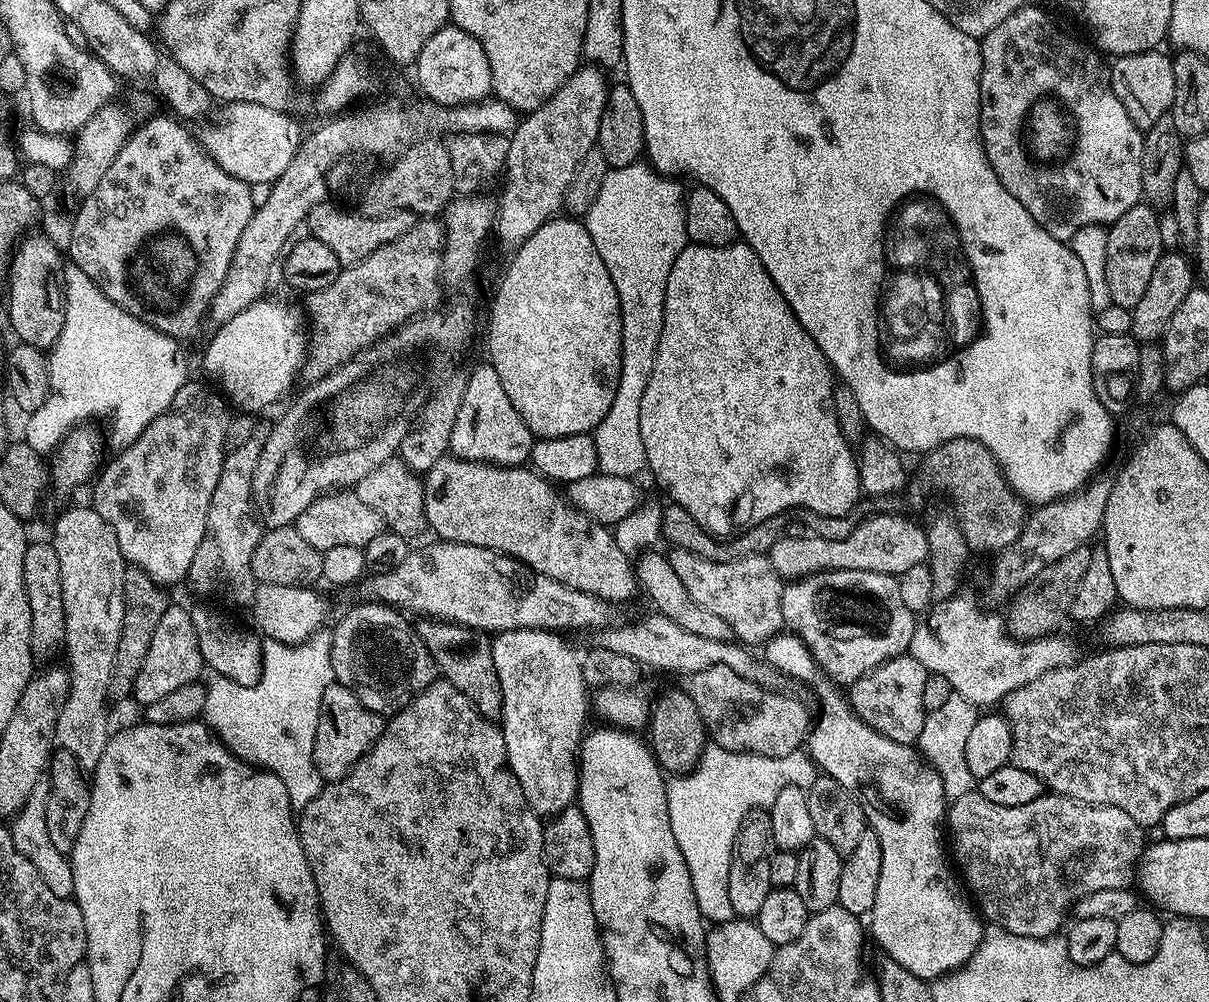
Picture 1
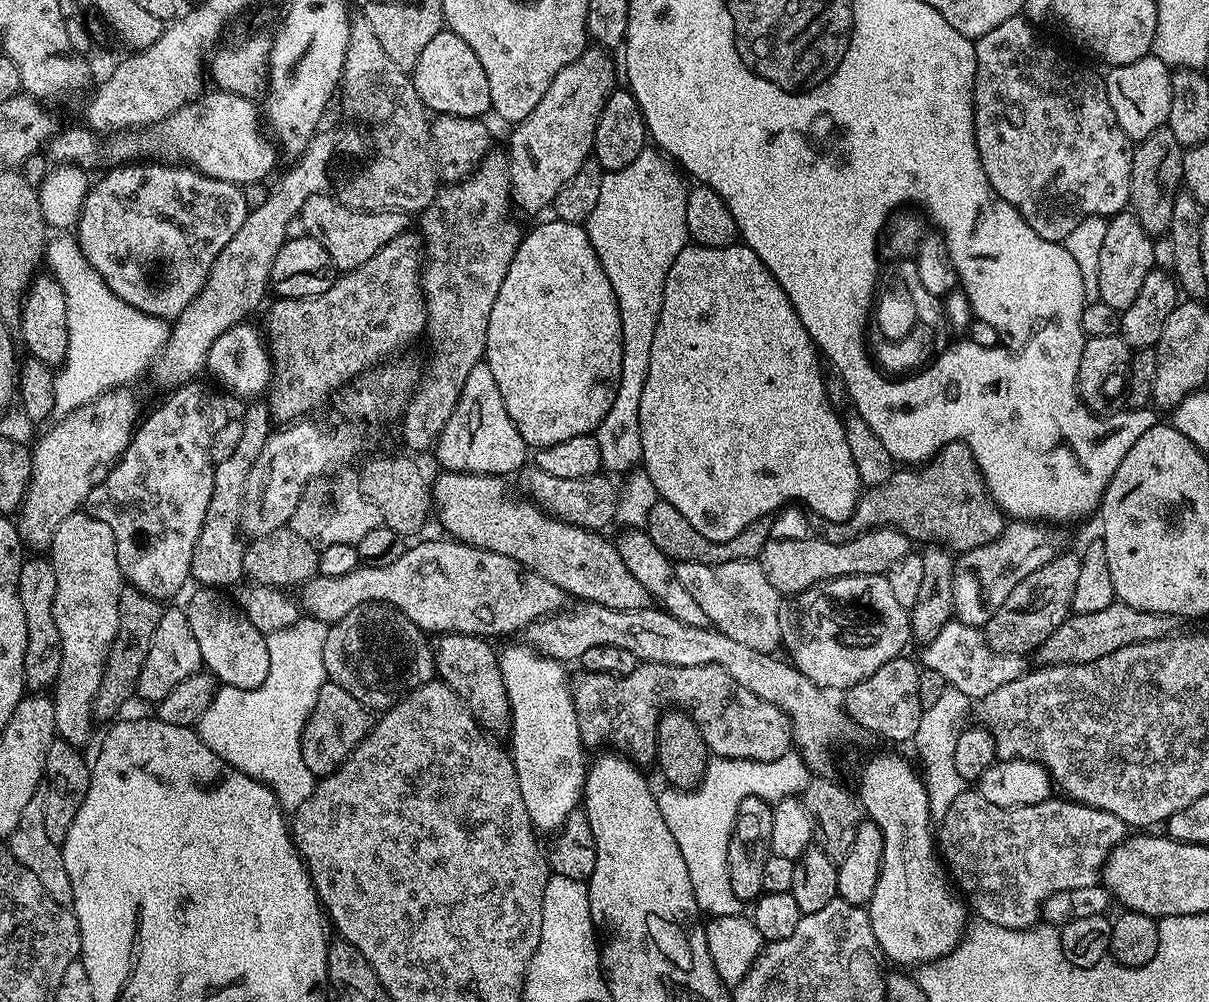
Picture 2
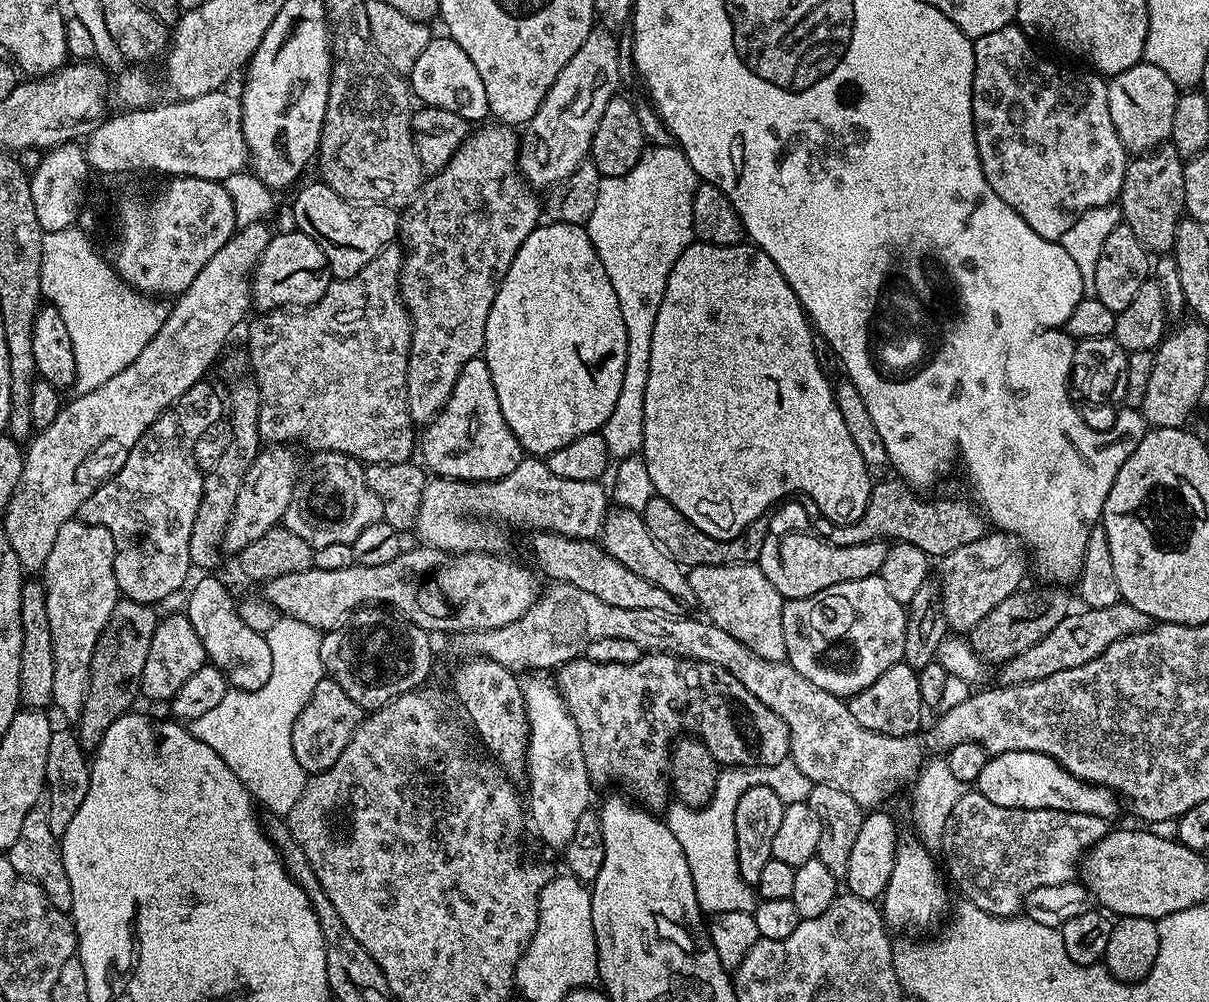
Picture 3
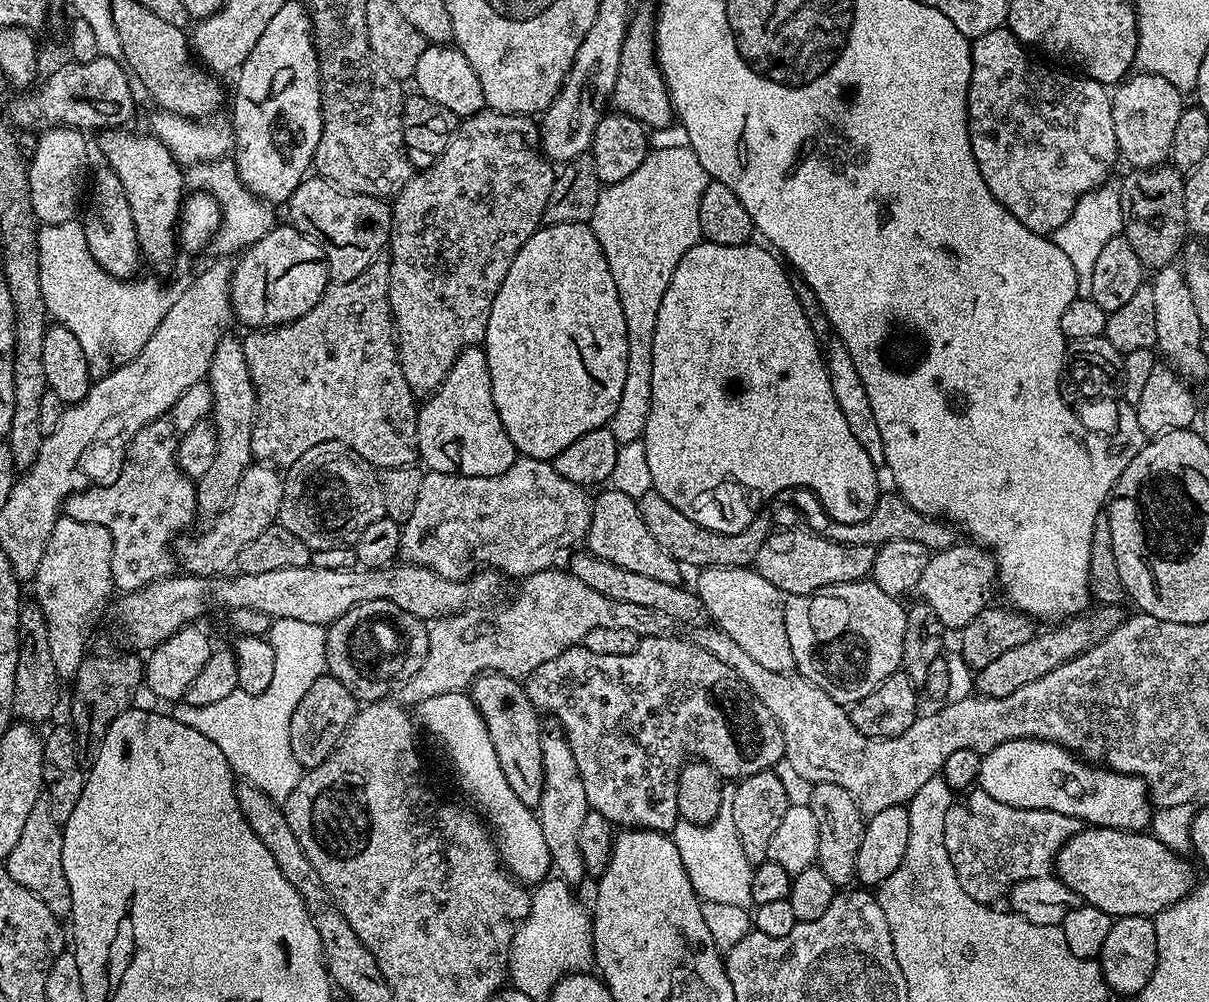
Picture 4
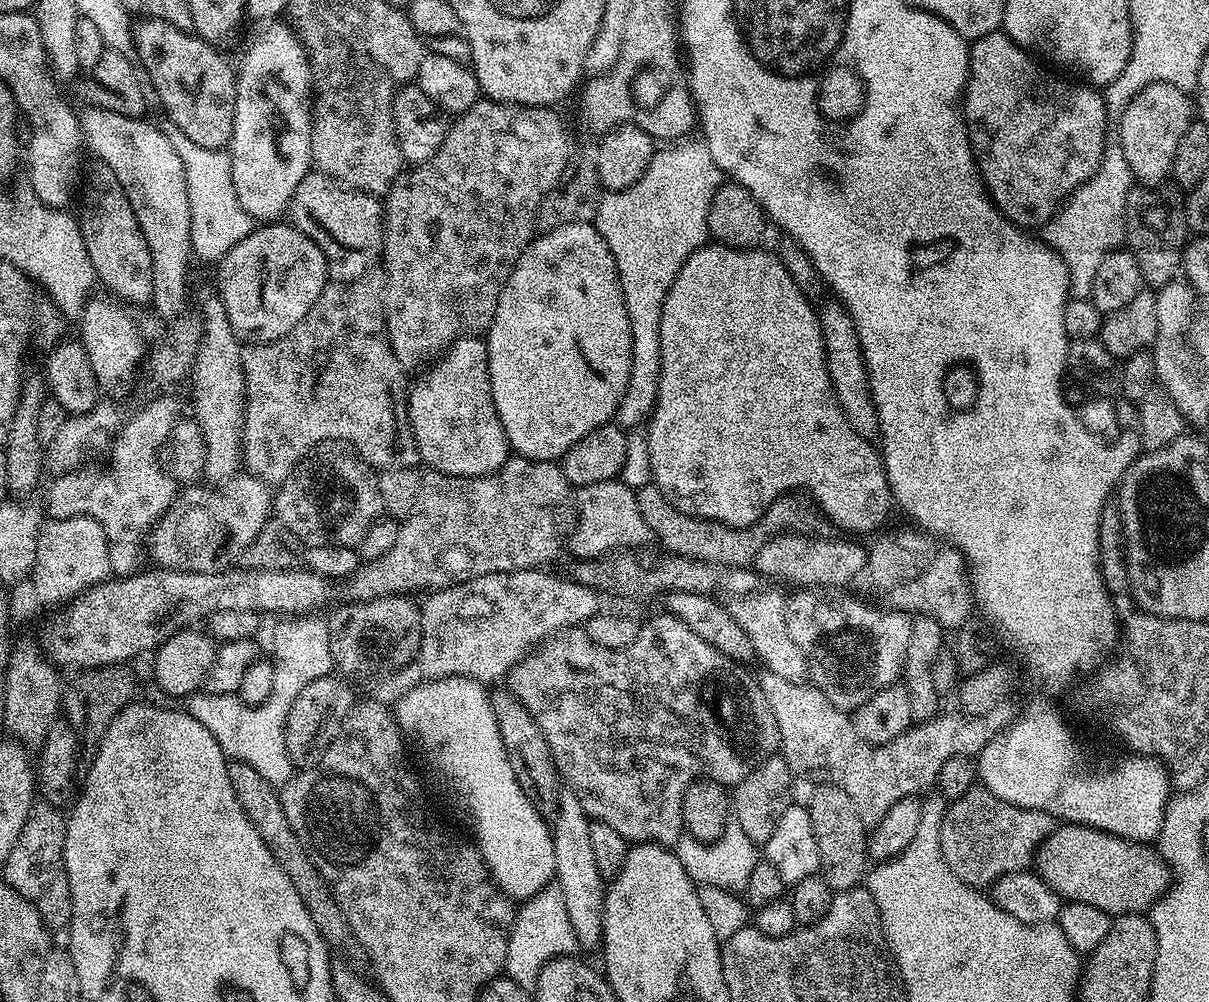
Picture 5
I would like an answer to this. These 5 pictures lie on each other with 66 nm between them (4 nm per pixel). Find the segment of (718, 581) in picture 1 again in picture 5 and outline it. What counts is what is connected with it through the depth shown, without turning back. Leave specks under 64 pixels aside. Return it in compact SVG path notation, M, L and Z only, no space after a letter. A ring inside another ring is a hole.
M757 590L748 596L733 599L730 611L734 622L738 622L742 630L746 630L756 651L755 657L764 662L763 667L778 674L778 678L786 678L786 682L803 684L809 679L808 663L802 650L798 650L798 642L794 642L793 636L790 635L790 626L786 626L787 605L785 593Z

